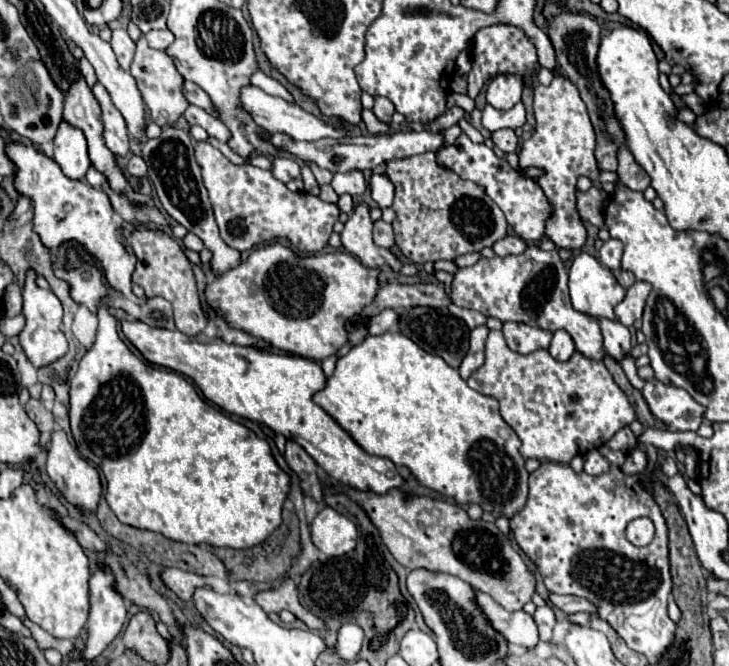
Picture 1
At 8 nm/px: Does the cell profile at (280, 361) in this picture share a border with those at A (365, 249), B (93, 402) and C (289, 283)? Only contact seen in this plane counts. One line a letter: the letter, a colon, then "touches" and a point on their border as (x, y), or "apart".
A: apart
B: touches (200, 393)
C: touches (295, 354)

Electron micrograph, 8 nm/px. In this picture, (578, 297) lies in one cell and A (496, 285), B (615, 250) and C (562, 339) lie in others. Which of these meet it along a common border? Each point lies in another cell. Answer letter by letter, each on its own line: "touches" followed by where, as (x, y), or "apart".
A: touches (571, 301)
B: touches (605, 266)
C: apart

